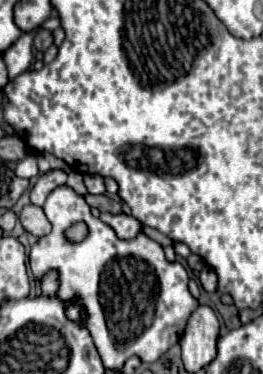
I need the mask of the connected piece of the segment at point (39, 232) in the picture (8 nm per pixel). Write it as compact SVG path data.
M33 204L25 206L19 214L19 220L21 220L25 232L29 232L33 236L47 236L51 232L51 224L39 206L33 206Z

